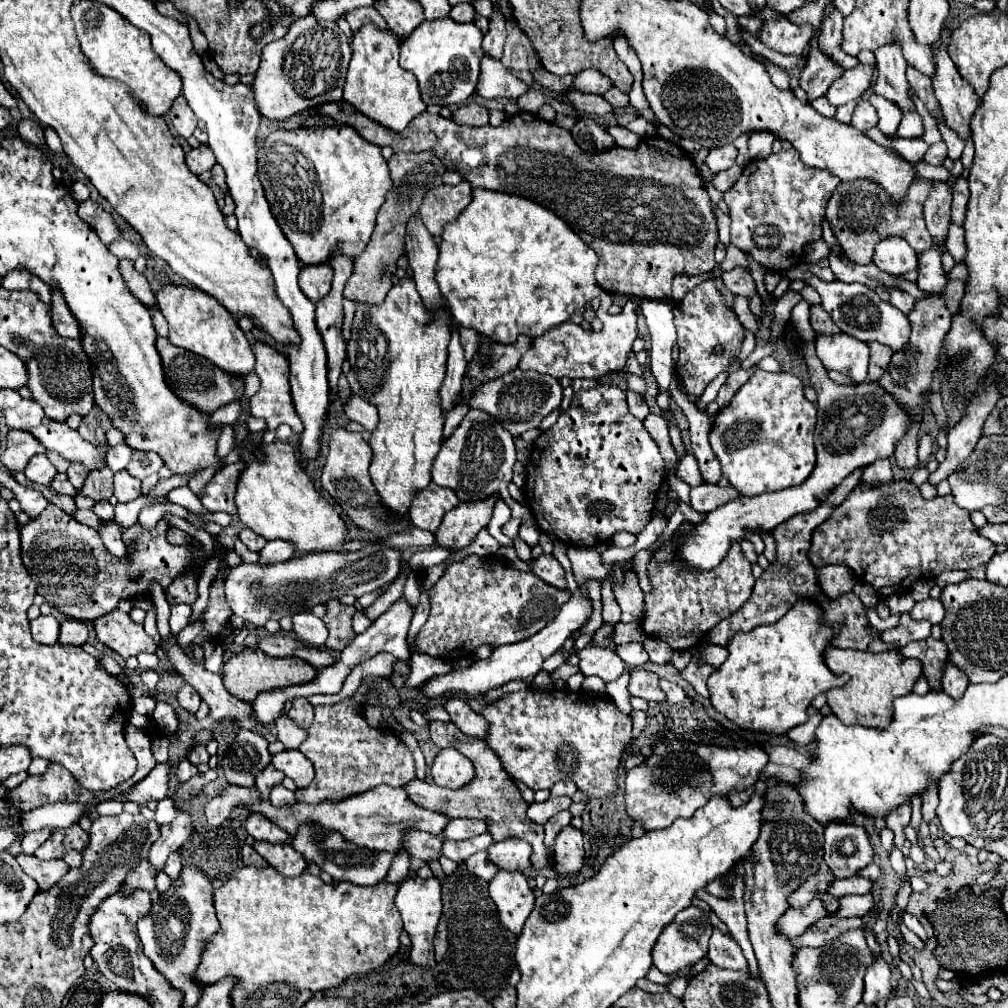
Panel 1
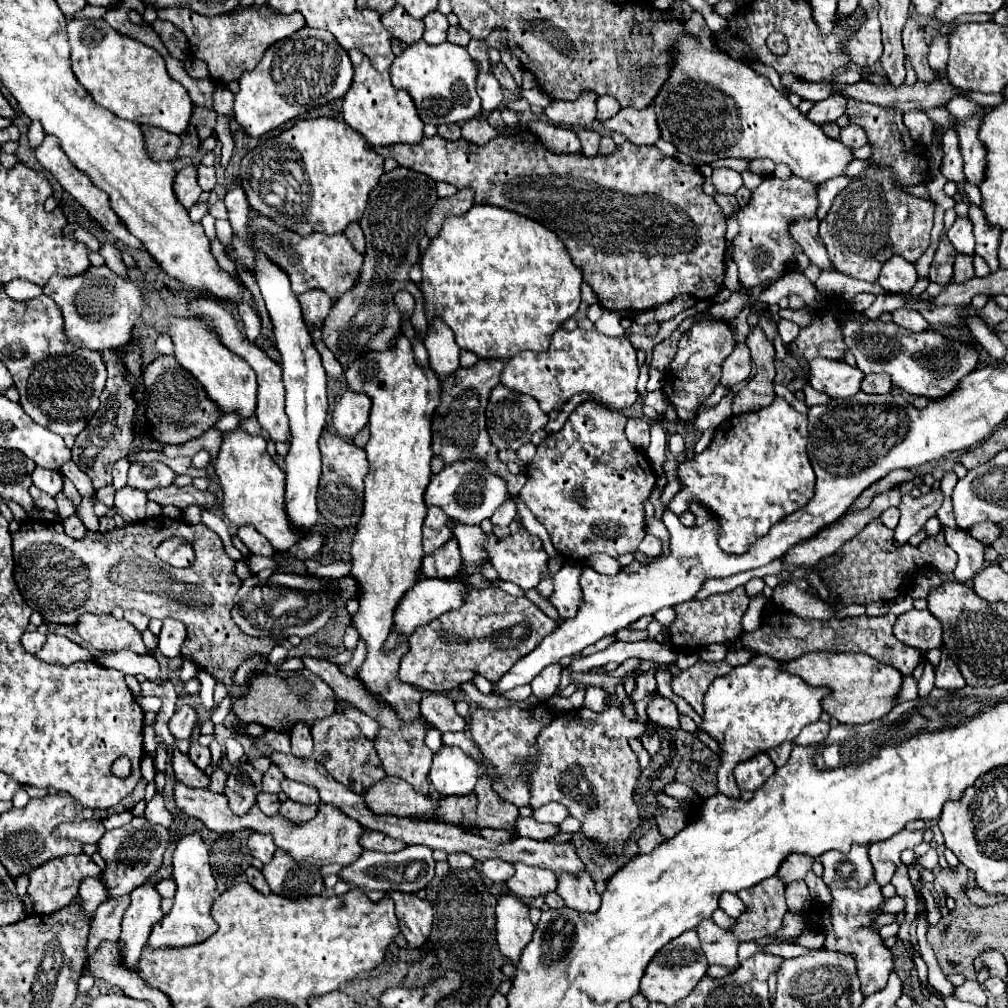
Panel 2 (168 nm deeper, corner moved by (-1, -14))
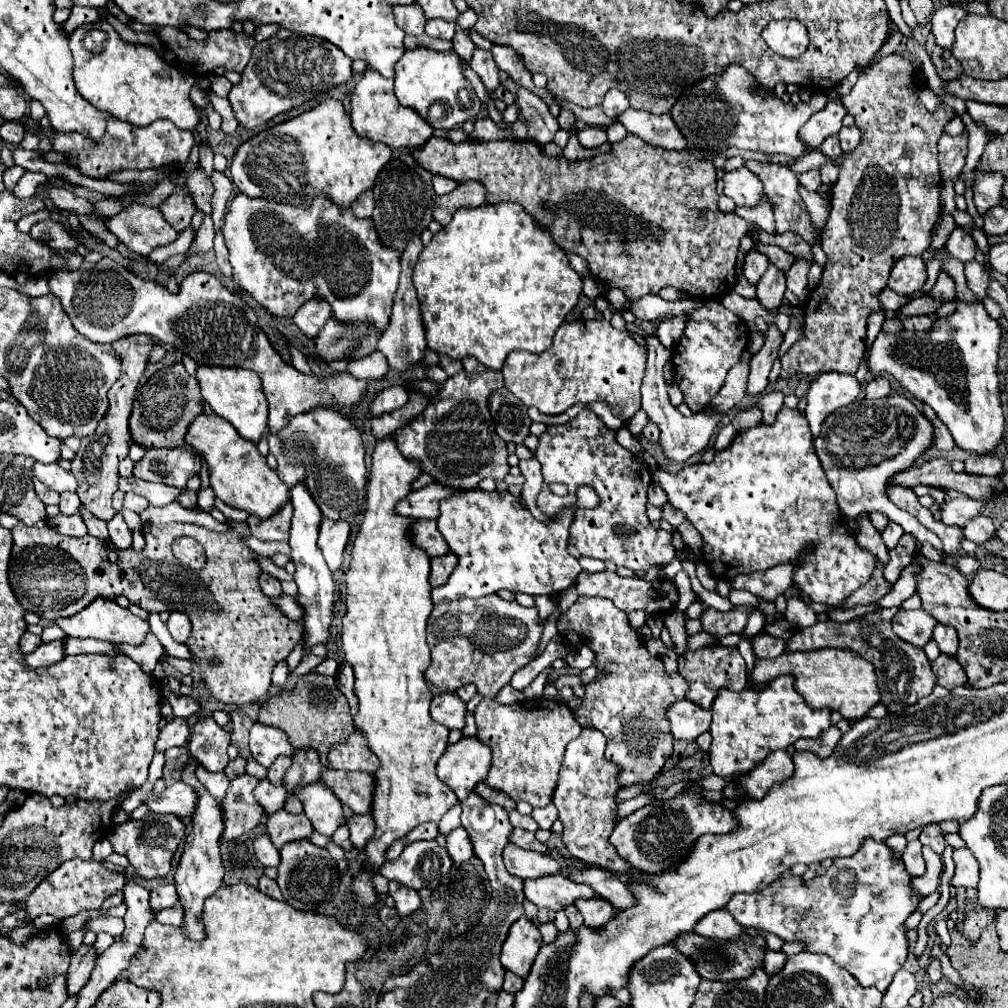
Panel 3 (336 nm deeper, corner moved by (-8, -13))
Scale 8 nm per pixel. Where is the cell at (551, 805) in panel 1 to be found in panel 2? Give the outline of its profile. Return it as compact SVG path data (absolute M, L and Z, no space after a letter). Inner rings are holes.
M517 818L515 830L519 830L519 836L527 836L539 842L551 840L553 836L559 834L559 826L555 824L541 824L535 818Z

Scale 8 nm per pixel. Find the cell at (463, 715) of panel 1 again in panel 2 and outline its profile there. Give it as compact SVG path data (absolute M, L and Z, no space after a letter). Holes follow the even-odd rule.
M429 694L421 700L421 714L441 732L463 732L465 718L461 718L453 706L453 700L445 694Z

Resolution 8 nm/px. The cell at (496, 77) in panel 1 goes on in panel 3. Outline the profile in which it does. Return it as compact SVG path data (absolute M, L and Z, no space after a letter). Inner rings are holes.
M476 49L474 51L474 57L470 61L470 67L480 75L488 95L492 95L492 91L500 85L500 79L498 79L498 67L492 59L492 53L490 51L484 51L484 49Z

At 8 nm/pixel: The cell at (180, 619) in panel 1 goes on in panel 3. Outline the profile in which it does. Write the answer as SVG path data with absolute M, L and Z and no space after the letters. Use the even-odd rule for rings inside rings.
M180 611L170 613L170 619L168 619L166 625L168 625L170 635L172 635L178 643L186 643L192 627L190 627L190 619L188 619L184 613L180 613Z

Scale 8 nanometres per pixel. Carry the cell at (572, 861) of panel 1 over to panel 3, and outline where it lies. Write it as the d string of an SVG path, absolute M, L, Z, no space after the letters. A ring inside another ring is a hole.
M578 899L574 905L582 913L584 925L590 929L600 929L614 917L614 909L610 907L608 901L600 901L600 899L582 901L582 899Z

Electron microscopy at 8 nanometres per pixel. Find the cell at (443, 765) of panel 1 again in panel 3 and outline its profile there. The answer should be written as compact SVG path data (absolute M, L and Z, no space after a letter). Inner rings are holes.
M462 737L458 743L448 745L448 751L440 757L438 765L436 765L436 775L442 783L446 783L460 801L464 801L474 787L486 779L488 771L490 771L490 759L492 759L492 751L488 745L484 745L478 737Z

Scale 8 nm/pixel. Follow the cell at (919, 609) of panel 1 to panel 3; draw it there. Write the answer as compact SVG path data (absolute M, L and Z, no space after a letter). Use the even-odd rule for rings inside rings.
M898 609L898 613L892 619L892 631L906 643L914 645L914 647L924 647L928 643L928 639L932 637L932 627L938 621L932 619L932 615L928 615L922 609L916 611L906 611L906 609Z

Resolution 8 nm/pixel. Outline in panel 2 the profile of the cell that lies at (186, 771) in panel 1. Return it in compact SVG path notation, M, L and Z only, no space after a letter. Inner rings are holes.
M179 750L173 752L173 770L175 770L177 780L187 784L189 788L207 788L207 784L209 784L207 774L203 770L199 770L197 766L193 766L189 756Z

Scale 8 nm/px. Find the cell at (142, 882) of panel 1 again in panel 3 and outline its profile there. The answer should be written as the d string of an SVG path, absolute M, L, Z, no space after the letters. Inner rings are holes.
M82 945L70 959L70 967L68 967L68 973L66 973L66 989L68 989L68 997L76 995L84 983L88 981L88 975L92 973L92 963L96 961L96 955L94 955L94 947L86 947Z

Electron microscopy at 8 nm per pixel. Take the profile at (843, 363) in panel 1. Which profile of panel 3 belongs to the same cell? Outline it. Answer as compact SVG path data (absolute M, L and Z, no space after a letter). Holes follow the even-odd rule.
M820 373L808 393L806 393L806 419L810 425L810 433L816 439L820 435L820 427L828 415L836 413L840 407L850 405L860 393L860 383L854 375L844 373Z

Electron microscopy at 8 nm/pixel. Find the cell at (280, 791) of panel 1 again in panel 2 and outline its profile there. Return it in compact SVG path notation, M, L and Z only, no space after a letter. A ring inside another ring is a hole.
M261 792L261 794L257 796L257 804L259 804L259 808L261 808L263 814L267 814L267 816L277 816L277 814L279 814L281 800L279 800L277 794L265 794L265 792Z

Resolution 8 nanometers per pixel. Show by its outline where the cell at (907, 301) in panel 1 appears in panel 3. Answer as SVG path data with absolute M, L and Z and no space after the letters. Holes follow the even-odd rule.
M916 315L916 317L906 317L904 329L908 331L928 331L932 327L932 319L928 315Z

